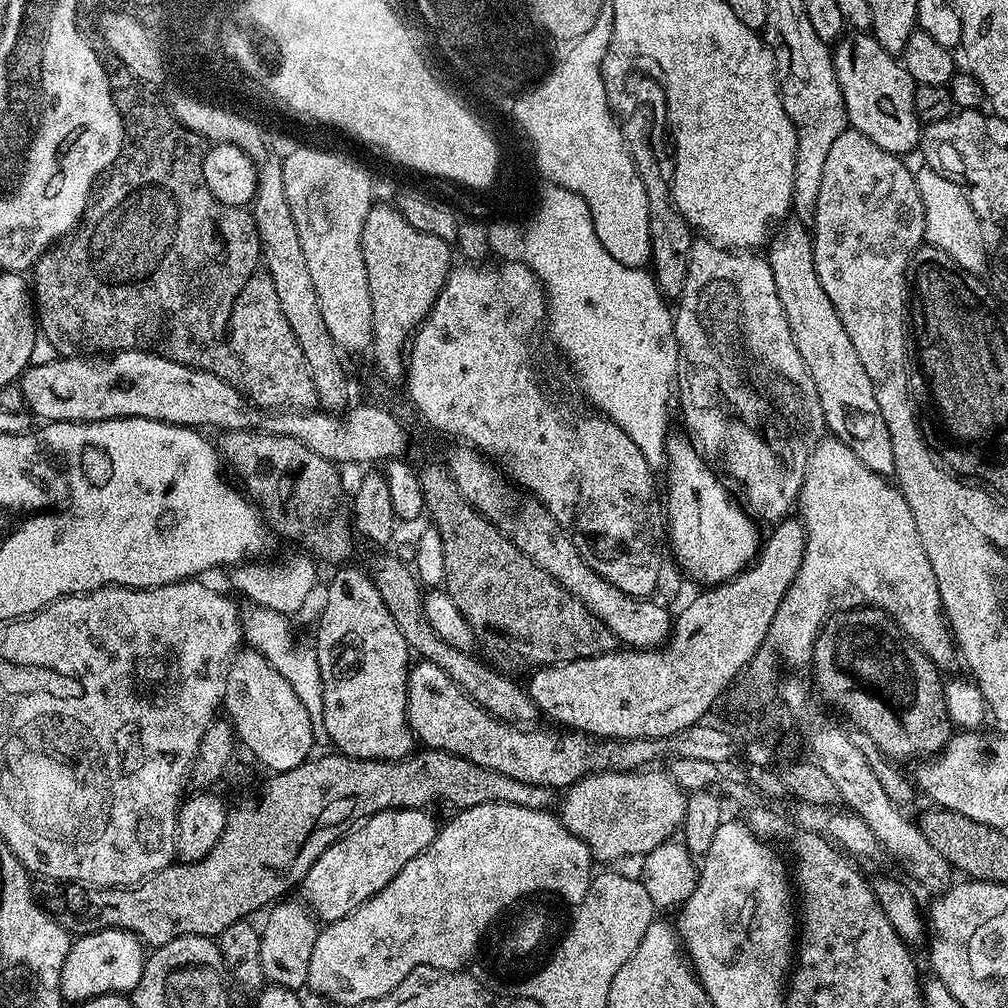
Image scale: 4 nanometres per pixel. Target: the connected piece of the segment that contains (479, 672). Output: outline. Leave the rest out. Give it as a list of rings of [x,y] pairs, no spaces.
[[[384,556],[376,564],[377,569],[372,572],[375,585],[382,596],[390,614],[394,614],[394,620],[406,639],[409,649],[423,660],[428,660],[446,672],[447,676],[460,688],[470,699],[492,716],[505,720],[508,723],[532,724],[540,711],[536,703],[530,699],[528,692],[508,677],[500,674],[499,669],[490,669],[488,665],[478,662],[473,653],[458,650],[442,641],[429,620],[424,614],[422,588],[415,577],[415,573],[394,556]]]

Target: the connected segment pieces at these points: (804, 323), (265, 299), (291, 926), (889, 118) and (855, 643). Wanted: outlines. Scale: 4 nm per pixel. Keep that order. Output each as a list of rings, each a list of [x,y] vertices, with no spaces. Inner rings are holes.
[[[788,218],[783,221],[771,233],[766,245],[766,259],[770,270],[774,274],[774,290],[778,290],[778,302],[782,302],[782,310],[786,310],[786,322],[790,326],[790,334],[794,338],[794,346],[798,346],[798,354],[802,354],[802,362],[806,362],[806,370],[810,378],[814,378],[814,390],[818,390],[818,402],[822,402],[822,414],[824,415],[824,427],[835,439],[841,440],[854,454],[858,454],[858,459],[870,470],[874,470],[878,475],[885,478],[891,477],[895,473],[894,449],[890,446],[890,430],[886,430],[886,422],[882,422],[882,410],[878,410],[878,398],[874,398],[874,386],[870,386],[870,377],[866,375],[866,369],[862,367],[862,362],[858,358],[858,353],[854,350],[854,345],[850,342],[850,334],[846,334],[846,326],[842,326],[842,318],[838,318],[838,310],[834,310],[834,302],[830,302],[826,290],[822,290],[822,282],[818,282],[818,270],[814,270],[814,250],[812,249],[812,234],[805,225],[795,218]]]
[[[252,280],[252,284],[244,288],[244,296],[240,296],[240,304],[236,304],[236,320],[230,320],[228,331],[236,332],[236,348],[240,348],[244,364],[252,368],[252,376],[260,380],[260,385],[250,390],[251,403],[265,410],[312,410],[317,407],[314,382],[310,378],[302,346],[298,344],[298,338],[294,336],[294,330],[282,312],[282,302],[278,300],[278,290],[274,288],[272,280]]]
[[[284,898],[271,905],[268,921],[260,928],[262,942],[262,974],[269,985],[277,984],[293,990],[303,989],[308,983],[310,954],[314,954],[314,942],[320,928],[307,904],[299,899]]]
[[[853,31],[835,45],[832,65],[842,90],[849,125],[866,134],[874,146],[882,146],[882,150],[895,156],[904,158],[907,152],[915,153],[920,146],[922,131],[914,110],[917,83],[910,78],[903,63],[882,50],[868,32]]]
[[[856,607],[860,608],[846,613],[841,620],[825,623],[816,637],[810,669],[816,675],[814,688],[819,699],[825,705],[837,704],[856,723],[855,727],[869,735],[878,750],[893,761],[935,756],[944,750],[949,738],[954,735],[954,725],[946,710],[945,681],[940,680],[941,669],[933,664],[929,656],[922,654],[920,647],[909,640],[883,608]]]

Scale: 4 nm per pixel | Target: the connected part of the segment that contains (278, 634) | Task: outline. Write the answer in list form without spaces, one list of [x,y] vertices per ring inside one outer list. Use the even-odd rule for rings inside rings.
[[[257,606],[245,607],[242,612],[242,632],[246,637],[247,647],[261,652],[290,682],[294,694],[302,701],[302,706],[306,706],[306,714],[310,714],[310,726],[314,730],[316,744],[326,746],[332,744],[330,734],[326,734],[326,718],[324,717],[324,703],[322,702],[322,670],[318,670],[318,658],[315,647],[300,644],[296,648],[296,636],[292,633],[292,620],[287,615],[279,613],[278,610],[266,609]]]

